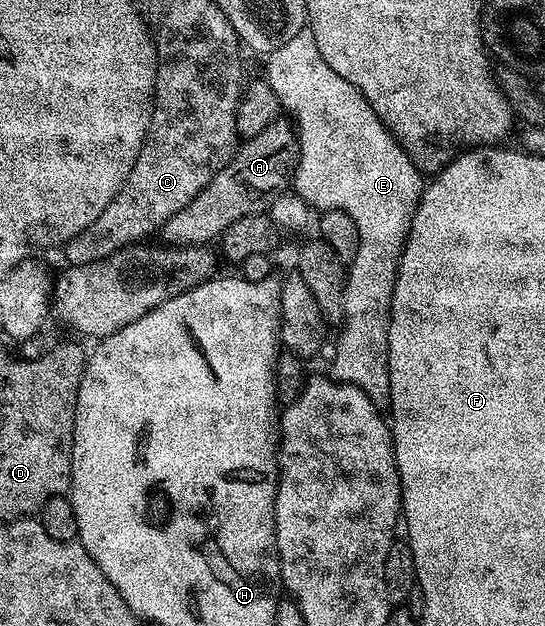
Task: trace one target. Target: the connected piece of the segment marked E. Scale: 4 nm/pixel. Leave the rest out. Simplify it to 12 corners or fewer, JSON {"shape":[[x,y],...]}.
{"shape":[[309,28],[266,55],[294,193],[357,224],[330,373],[387,400],[425,178]]}

